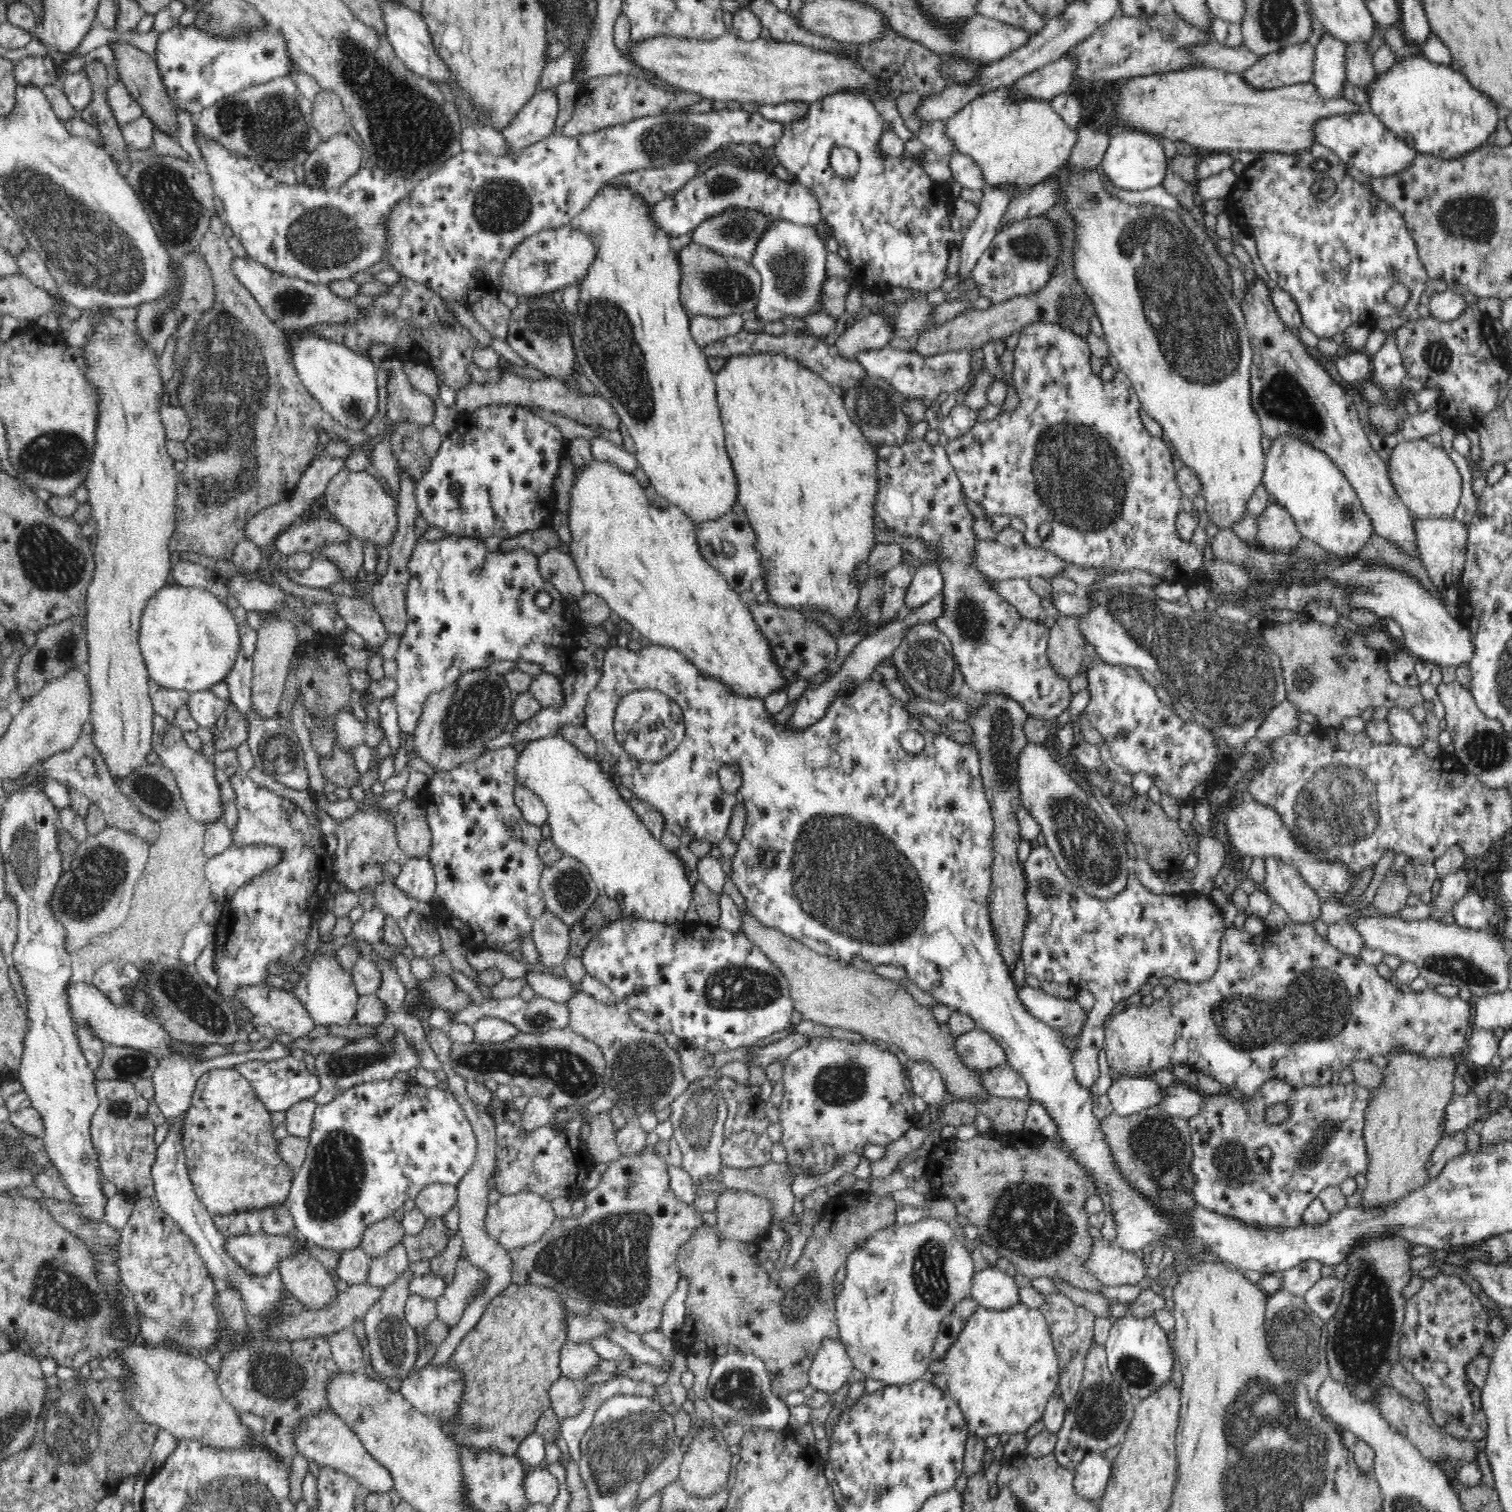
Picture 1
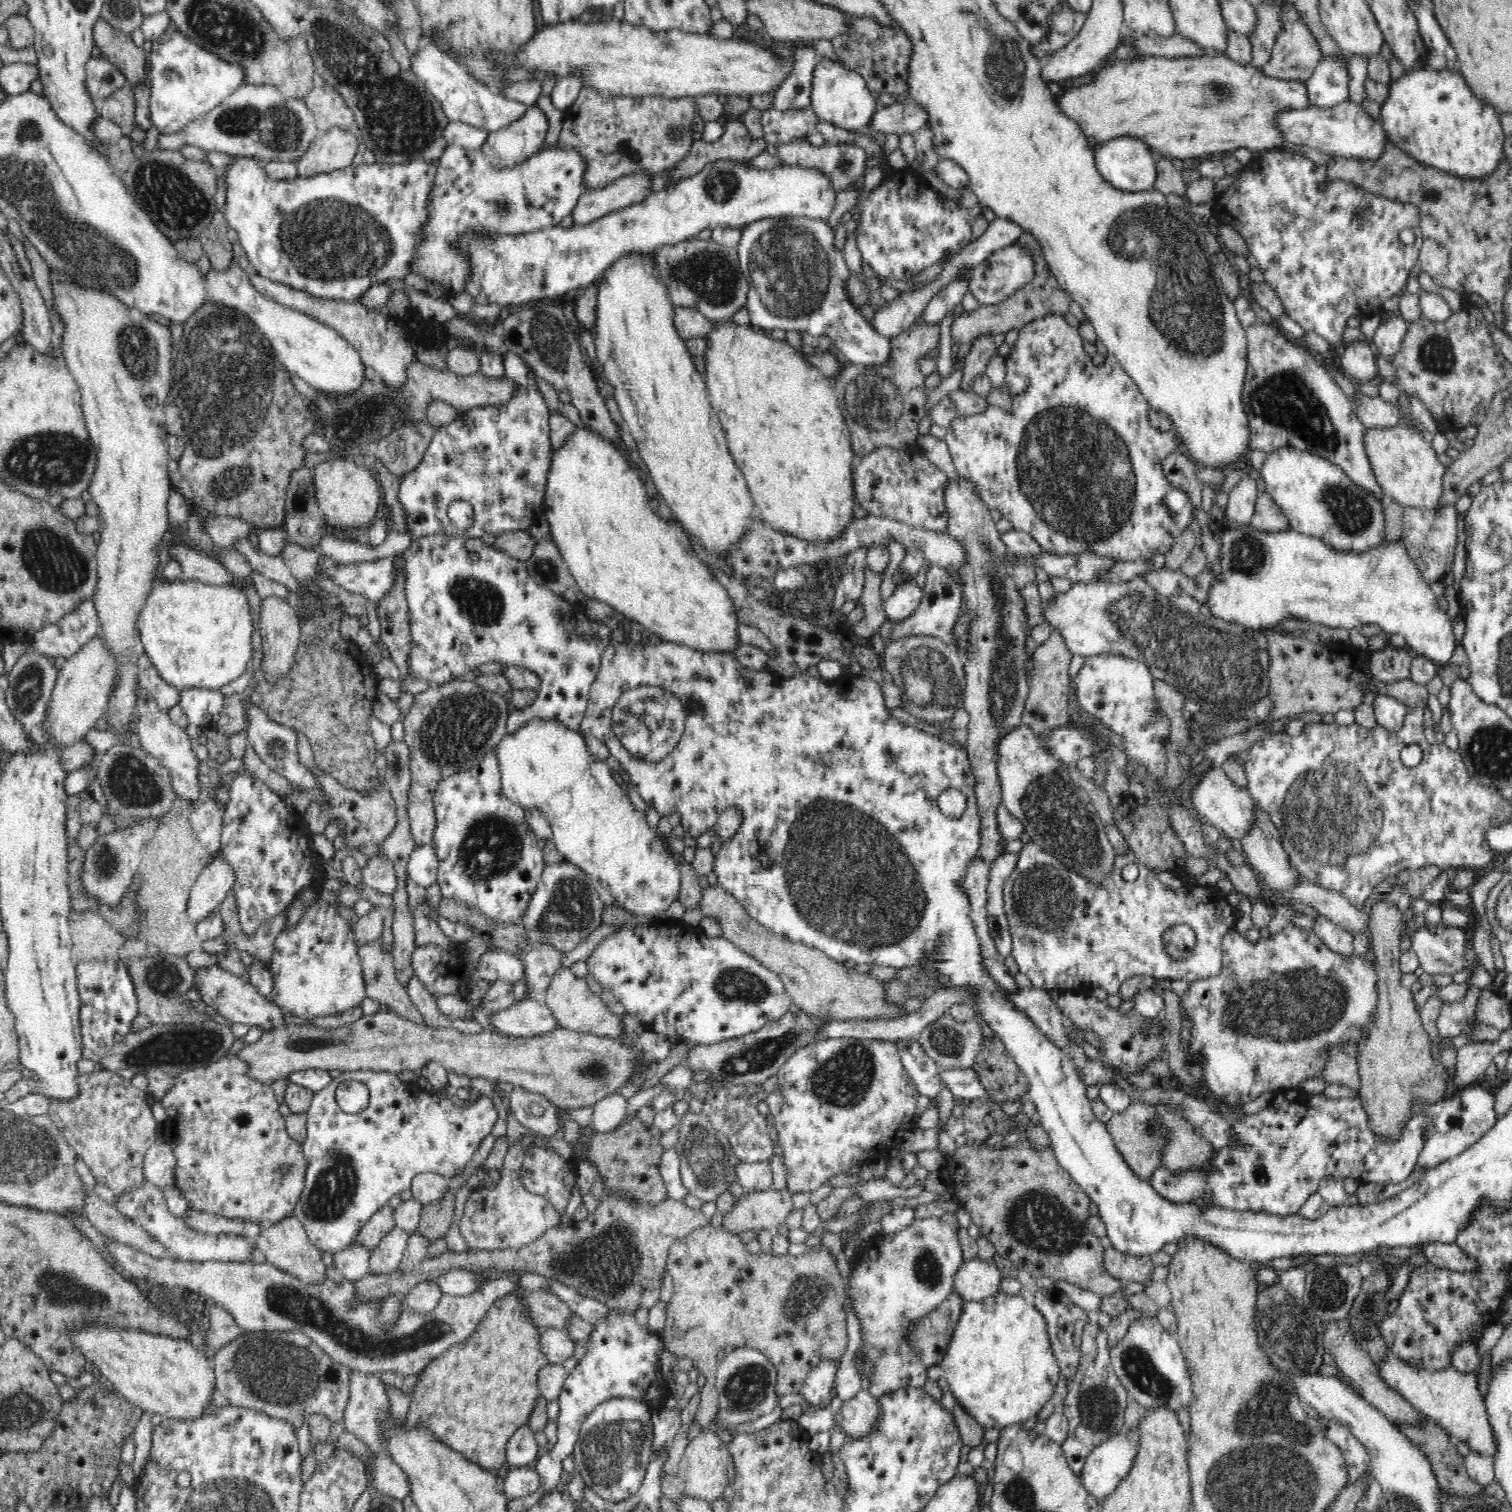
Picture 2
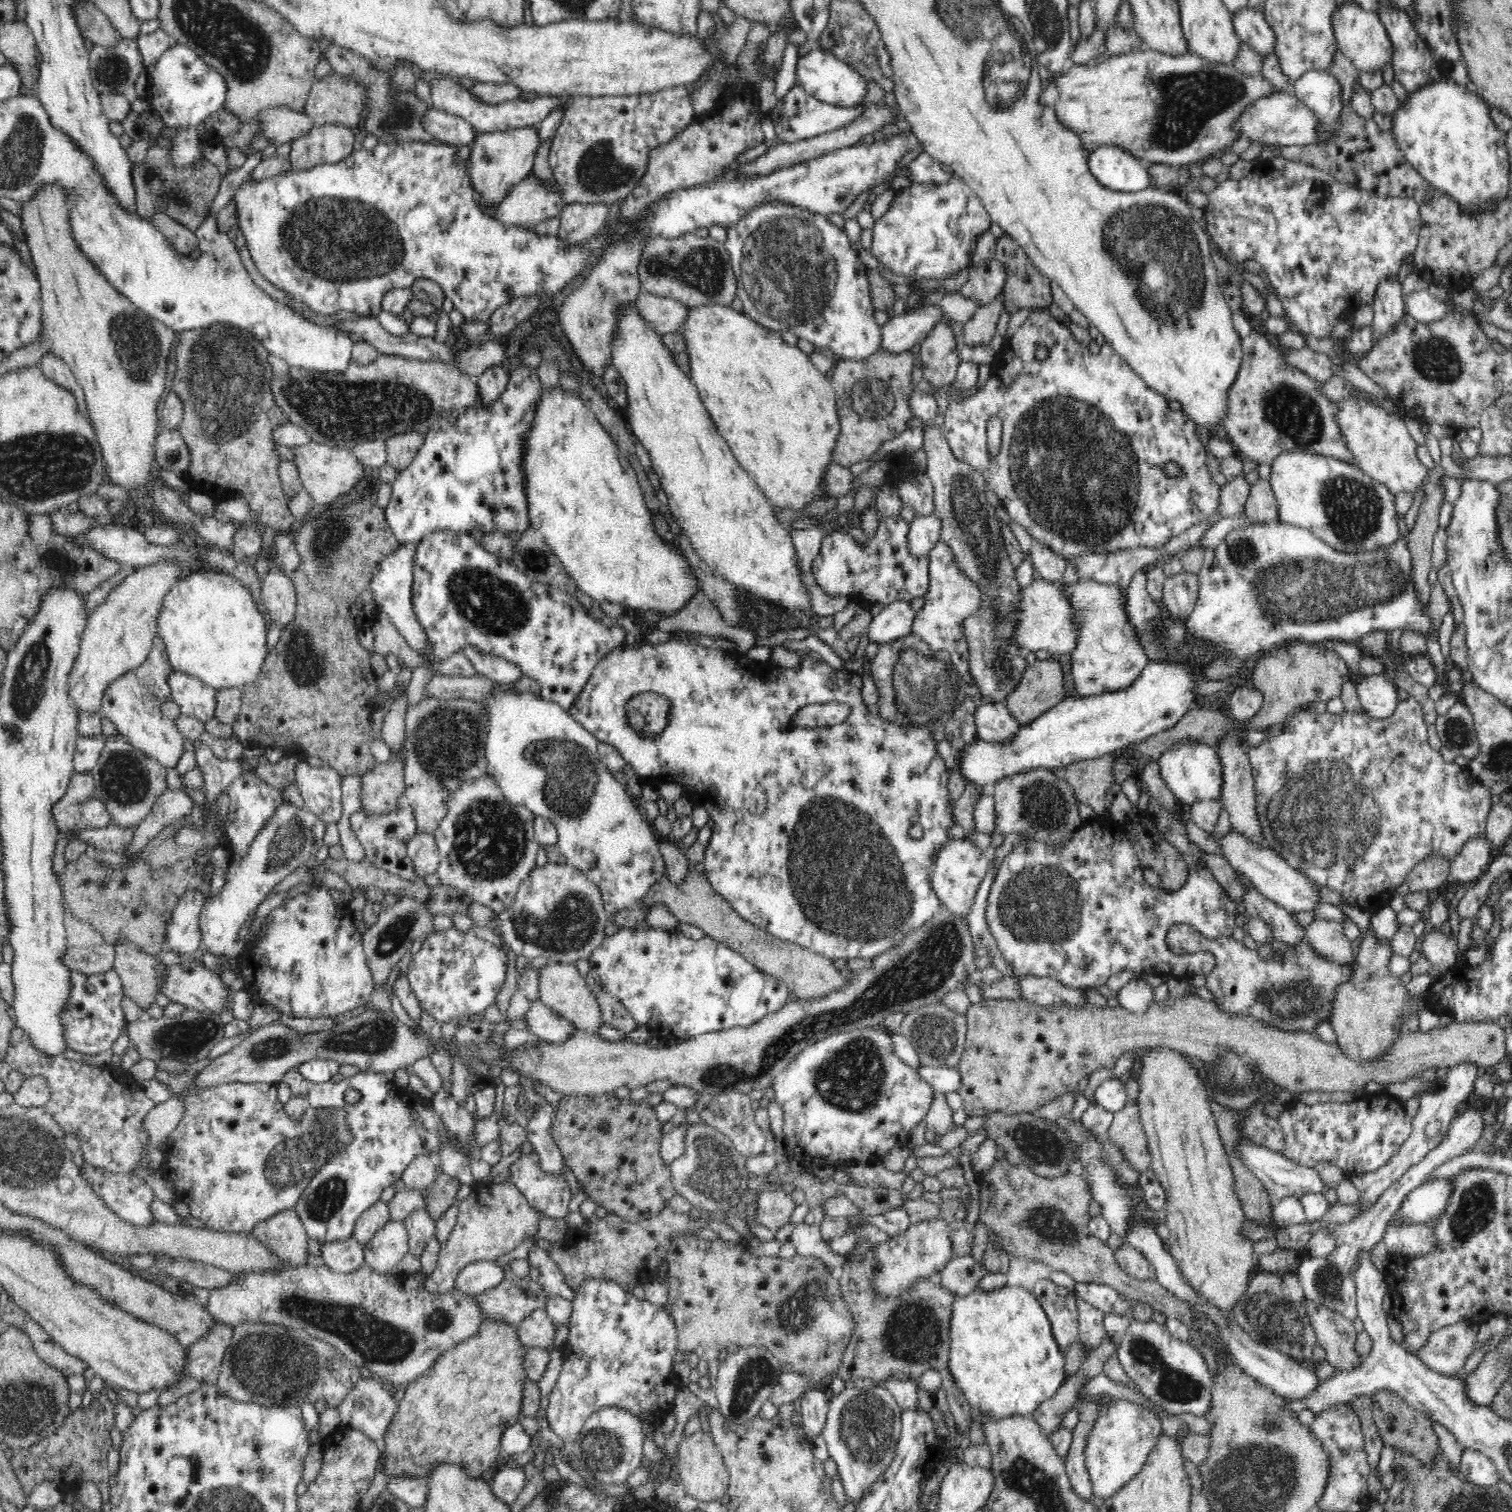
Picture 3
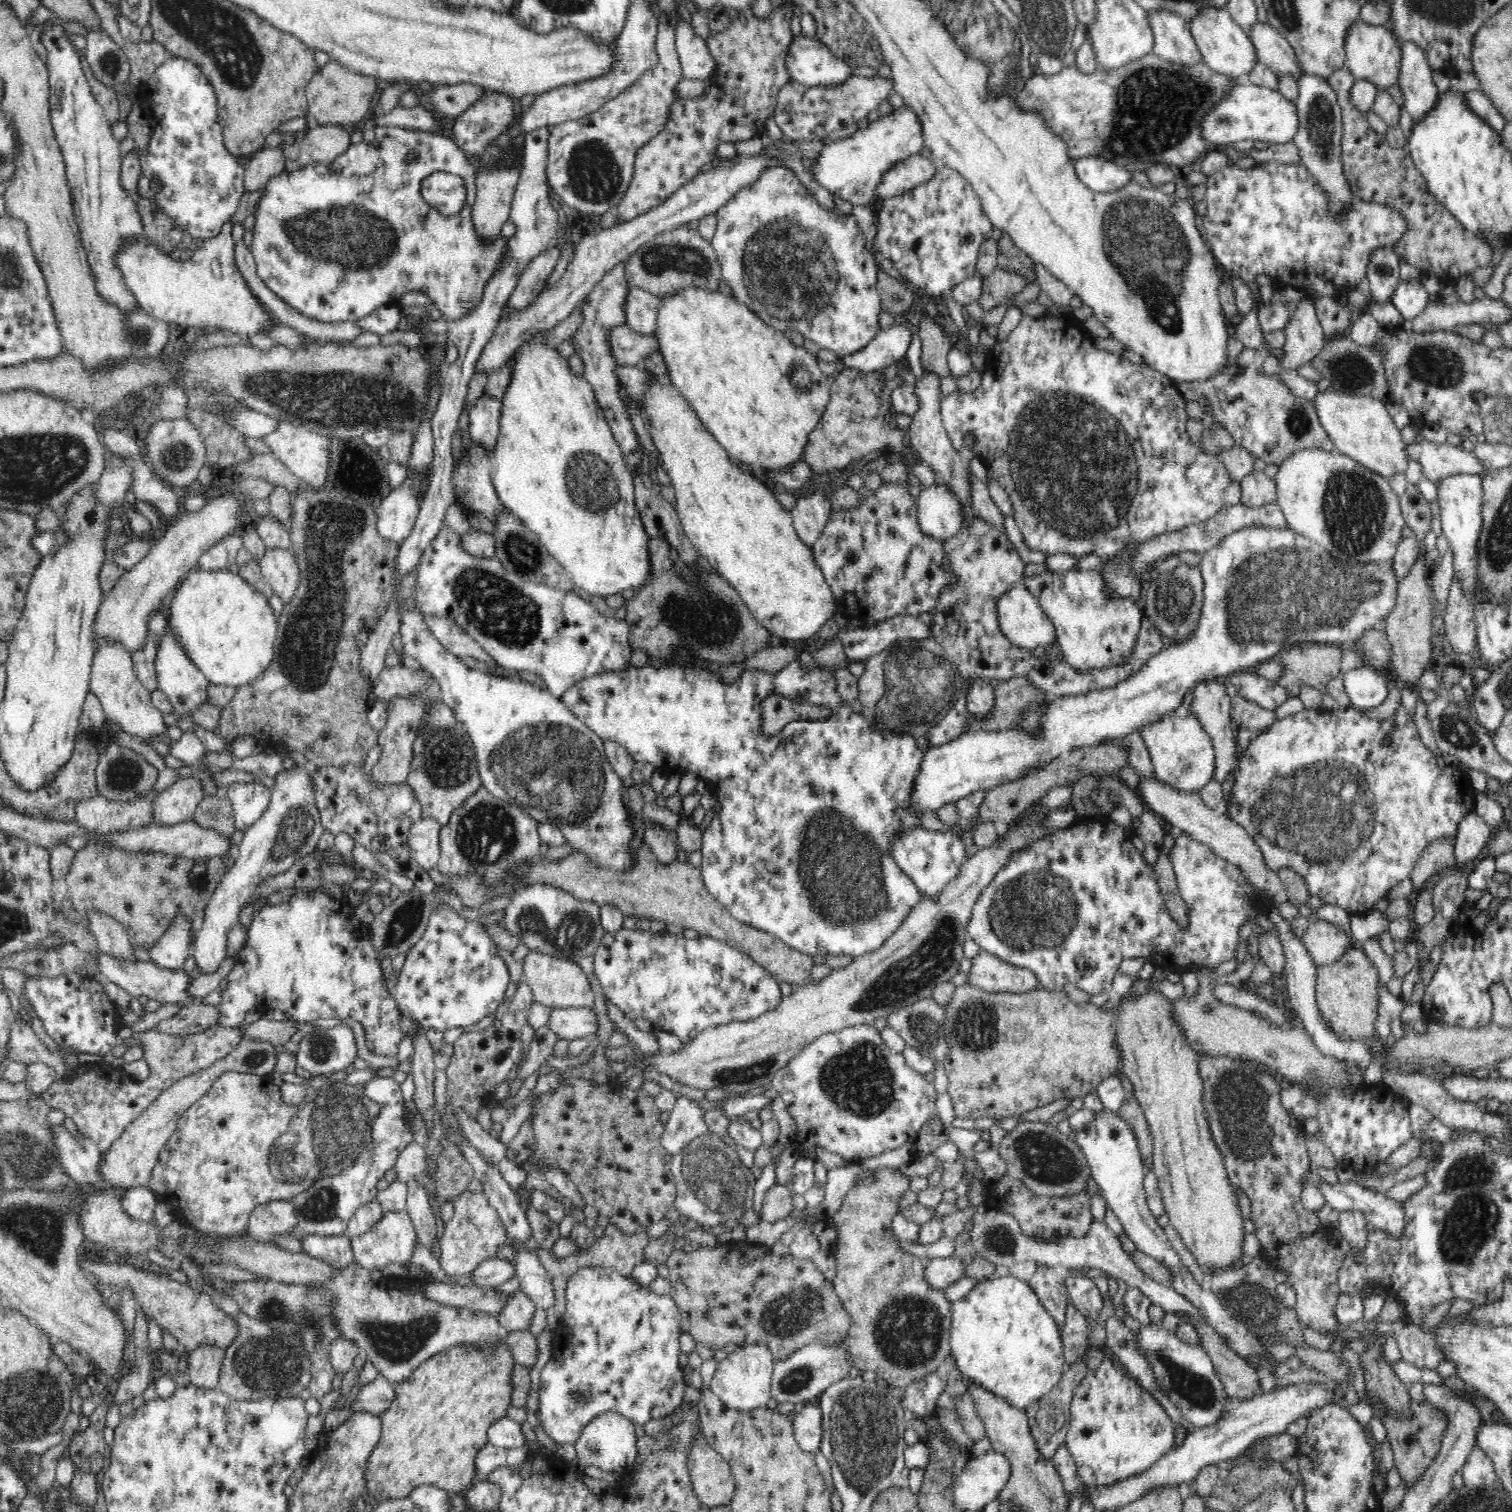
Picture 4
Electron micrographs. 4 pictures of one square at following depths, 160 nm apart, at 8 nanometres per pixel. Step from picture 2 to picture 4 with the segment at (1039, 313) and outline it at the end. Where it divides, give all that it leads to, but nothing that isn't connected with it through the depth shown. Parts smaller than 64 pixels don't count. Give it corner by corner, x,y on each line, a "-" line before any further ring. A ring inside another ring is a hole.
1002,234
997,241
997,246
997,266
999,269
1020,274
1027,283
1037,280
1036,271
1034,271
1035,263
1020,248
1014,245
1008,234

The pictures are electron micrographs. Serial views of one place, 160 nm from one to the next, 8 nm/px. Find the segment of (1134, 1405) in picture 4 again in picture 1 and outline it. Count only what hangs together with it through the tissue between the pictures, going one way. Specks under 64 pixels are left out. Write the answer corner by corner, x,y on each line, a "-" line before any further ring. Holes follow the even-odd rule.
1090,1452
1074,1470
1073,1487
1078,1496
1097,1502
1104,1496
1111,1479
1113,1461
1108,1461
1104,1453

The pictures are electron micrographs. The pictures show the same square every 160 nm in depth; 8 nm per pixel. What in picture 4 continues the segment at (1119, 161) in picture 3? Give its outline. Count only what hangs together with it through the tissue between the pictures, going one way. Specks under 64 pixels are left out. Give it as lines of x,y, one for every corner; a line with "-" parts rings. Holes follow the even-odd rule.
1100,157
1076,159
1073,170
1078,180
1096,194
1115,192
1130,182
1130,167
1118,167
1116,164

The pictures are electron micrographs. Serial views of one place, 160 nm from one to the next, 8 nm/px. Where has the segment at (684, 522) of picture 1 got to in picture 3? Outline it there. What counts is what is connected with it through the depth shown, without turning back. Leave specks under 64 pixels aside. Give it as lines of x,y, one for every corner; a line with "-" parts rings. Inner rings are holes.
560,388
544,392
544,396
540,394
532,428
525,433
524,449
521,490
524,502
528,503
528,522
533,529
540,530
563,564
564,572
584,594
598,602
622,604
628,611
656,610
661,616
678,612
692,594
701,594
700,585
677,543
672,547
656,533
655,520
644,502
633,467
582,398
566,394

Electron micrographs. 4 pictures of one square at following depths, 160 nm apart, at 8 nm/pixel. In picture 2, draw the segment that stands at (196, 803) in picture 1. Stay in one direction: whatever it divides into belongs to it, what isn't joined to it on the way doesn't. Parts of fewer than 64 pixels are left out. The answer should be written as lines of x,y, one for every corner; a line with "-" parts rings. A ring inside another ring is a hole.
138,685
134,692
137,692
136,714
133,720
133,734
140,737
142,748
154,758
161,761
161,764
168,769
171,774
171,783
175,794
188,801
198,801
200,799
201,786
198,781
200,774
200,760
196,753
190,747
190,738
187,736
184,728
172,723
169,714
159,708
156,700
148,693
144,687

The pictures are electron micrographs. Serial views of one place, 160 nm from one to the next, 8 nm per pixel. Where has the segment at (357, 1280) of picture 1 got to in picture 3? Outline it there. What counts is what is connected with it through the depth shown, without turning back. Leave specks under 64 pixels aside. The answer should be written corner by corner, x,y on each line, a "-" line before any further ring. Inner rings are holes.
353,1236
336,1242
322,1242
321,1256
333,1272
349,1274
360,1269
364,1262
364,1249

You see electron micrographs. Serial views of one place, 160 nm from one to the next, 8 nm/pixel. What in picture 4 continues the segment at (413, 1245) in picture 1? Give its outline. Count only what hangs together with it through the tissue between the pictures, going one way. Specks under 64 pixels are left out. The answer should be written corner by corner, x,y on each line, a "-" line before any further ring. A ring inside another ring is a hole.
445,1144
443,1147
433,1176
439,1204
453,1202
455,1197
468,1191
468,1185
474,1178
472,1166
468,1165
458,1146

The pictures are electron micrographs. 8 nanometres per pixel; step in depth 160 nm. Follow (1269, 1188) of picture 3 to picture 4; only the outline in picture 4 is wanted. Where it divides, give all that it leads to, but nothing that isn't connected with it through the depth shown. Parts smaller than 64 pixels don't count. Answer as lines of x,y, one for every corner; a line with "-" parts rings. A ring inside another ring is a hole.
1311,1170
1306,1175
1303,1186
1306,1187
1308,1184
1313,1184
1319,1188
1319,1191
1324,1194
1325,1200
1332,1209
1336,1209
1338,1213
1345,1211
1358,1211
1362,1212
1366,1216
1366,1220
1370,1221
1372,1226
1375,1228
1387,1229
1387,1232
1391,1233
1392,1237
1397,1237
1401,1233
1401,1229
1404,1228
1404,1217
1405,1213
1403,1210
1403,1203
1392,1200
1386,1194
1380,1194
1380,1192
1374,1192
1360,1187
1355,1182
1346,1182
1345,1184
1328,1184
1326,1180
1317,1174
1316,1170

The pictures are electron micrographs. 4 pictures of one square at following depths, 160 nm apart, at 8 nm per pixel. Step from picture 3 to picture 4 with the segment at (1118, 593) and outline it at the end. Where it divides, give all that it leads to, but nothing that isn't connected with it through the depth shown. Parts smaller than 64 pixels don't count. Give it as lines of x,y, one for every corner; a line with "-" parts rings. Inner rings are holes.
1046,570
1033,577
1024,577
1022,583
1052,621
1064,661
1072,669
1086,673
1121,666
1131,660
1132,648
1136,644
1141,618
1144,616
1141,602
1132,599
1108,600
1108,596
1104,596
1104,579
1100,580
1100,574
1094,570

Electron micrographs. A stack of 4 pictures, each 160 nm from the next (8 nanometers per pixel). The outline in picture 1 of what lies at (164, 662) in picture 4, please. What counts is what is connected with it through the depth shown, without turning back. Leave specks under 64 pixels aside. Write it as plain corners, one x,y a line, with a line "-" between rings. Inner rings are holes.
210,690
197,691
189,696
187,703
192,719
201,728
212,729
216,722
225,714
228,708
227,701
215,696

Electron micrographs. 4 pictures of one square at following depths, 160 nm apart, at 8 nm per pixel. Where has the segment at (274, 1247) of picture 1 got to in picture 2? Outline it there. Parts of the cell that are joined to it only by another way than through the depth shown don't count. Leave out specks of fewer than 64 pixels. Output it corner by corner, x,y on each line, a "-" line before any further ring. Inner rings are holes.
146,1180
142,1187
116,1195
114,1206
122,1215
142,1226
148,1236
161,1242
167,1248
168,1256
179,1261
247,1262
256,1247
252,1238
234,1233
203,1233
188,1226
185,1220
177,1218
168,1210
162,1191

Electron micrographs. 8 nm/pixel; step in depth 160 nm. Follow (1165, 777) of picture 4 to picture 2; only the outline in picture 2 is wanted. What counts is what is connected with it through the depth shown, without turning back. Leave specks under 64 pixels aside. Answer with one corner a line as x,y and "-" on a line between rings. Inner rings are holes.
1208,768
1206,774
1200,772
1198,782
1194,784
1190,796
1192,796
1192,804
1196,806
1194,811
1205,816
1207,822
1220,829
1223,835
1232,841
1240,841
1240,838
1252,828
1252,820
1256,818
1256,815
1252,815
1256,803
1246,790
1239,790
1230,781
1224,770

